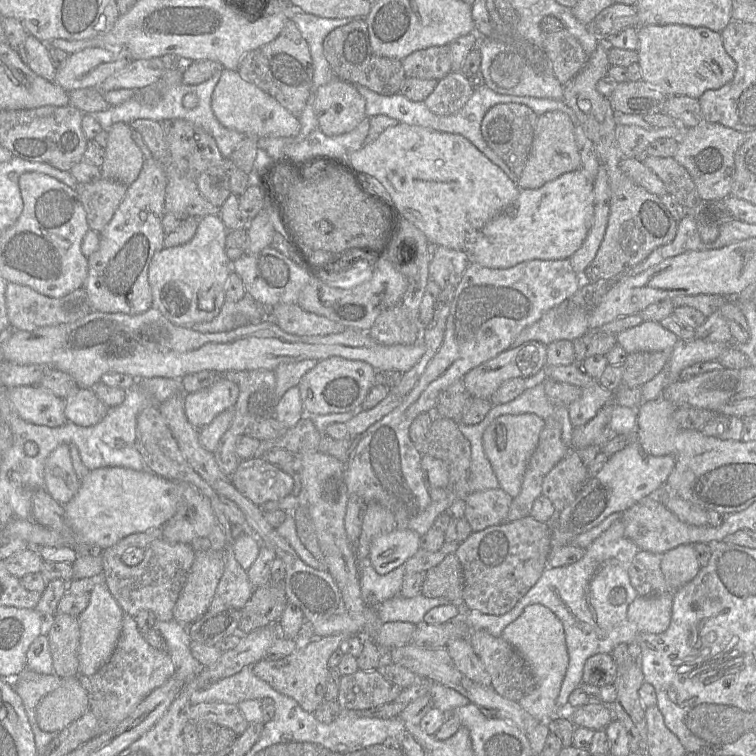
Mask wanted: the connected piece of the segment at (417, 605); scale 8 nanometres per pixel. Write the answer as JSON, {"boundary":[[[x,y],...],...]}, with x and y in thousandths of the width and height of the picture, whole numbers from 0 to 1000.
{"boundary":[[[489,742],[474,745],[475,771],[478,790],[484,802],[496,806],[505,824],[533,823],[554,827],[558,824],[562,812],[573,804],[598,799],[587,791],[565,791],[557,786],[545,791],[533,791],[528,786],[536,750],[529,749],[509,762],[500,761]]]}

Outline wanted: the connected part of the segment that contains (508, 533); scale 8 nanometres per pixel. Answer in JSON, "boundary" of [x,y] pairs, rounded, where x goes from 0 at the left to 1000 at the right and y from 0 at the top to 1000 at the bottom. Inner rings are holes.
{"boundary":[[[702,683],[624,704],[601,731],[614,761],[611,795],[622,808],[668,813],[709,772],[725,750],[728,726],[728,692],[712,690]]]}

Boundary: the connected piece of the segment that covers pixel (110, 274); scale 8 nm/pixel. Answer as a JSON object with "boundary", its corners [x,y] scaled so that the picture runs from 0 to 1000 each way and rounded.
{"boundary":[[[201,208],[190,212],[181,237],[173,242],[165,261],[157,270],[146,294],[132,307],[130,331],[118,345],[116,365],[111,381],[118,392],[123,410],[138,414],[165,414],[180,417],[193,413],[202,405],[202,390],[197,376],[197,352],[204,336],[217,328],[214,287],[218,279],[221,237],[213,218]]]}

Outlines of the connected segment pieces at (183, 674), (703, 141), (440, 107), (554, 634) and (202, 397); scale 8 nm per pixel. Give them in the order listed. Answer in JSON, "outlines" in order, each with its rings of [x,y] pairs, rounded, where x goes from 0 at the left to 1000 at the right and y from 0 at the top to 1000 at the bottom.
{"outlines":[[[[206,820],[202,831],[217,843],[222,862],[233,885],[231,893],[245,901],[262,893],[269,882],[253,865],[247,828],[231,821]]],[[[929,160],[919,168],[905,169],[890,209],[913,230],[927,265],[955,266],[967,258],[972,229],[971,206],[985,185],[985,176],[951,163]]],[[[595,95],[560,134],[574,151],[593,153],[604,149],[622,131],[627,119],[608,95]]],[[[700,800],[665,833],[663,843],[692,870],[706,899],[705,911],[685,931],[714,956],[745,944],[735,926],[751,882],[751,861],[746,831],[737,815],[722,802]]],[[[294,496],[275,513],[245,521],[246,552],[253,562],[265,569],[288,548],[310,538],[315,521],[315,509]]]]}

